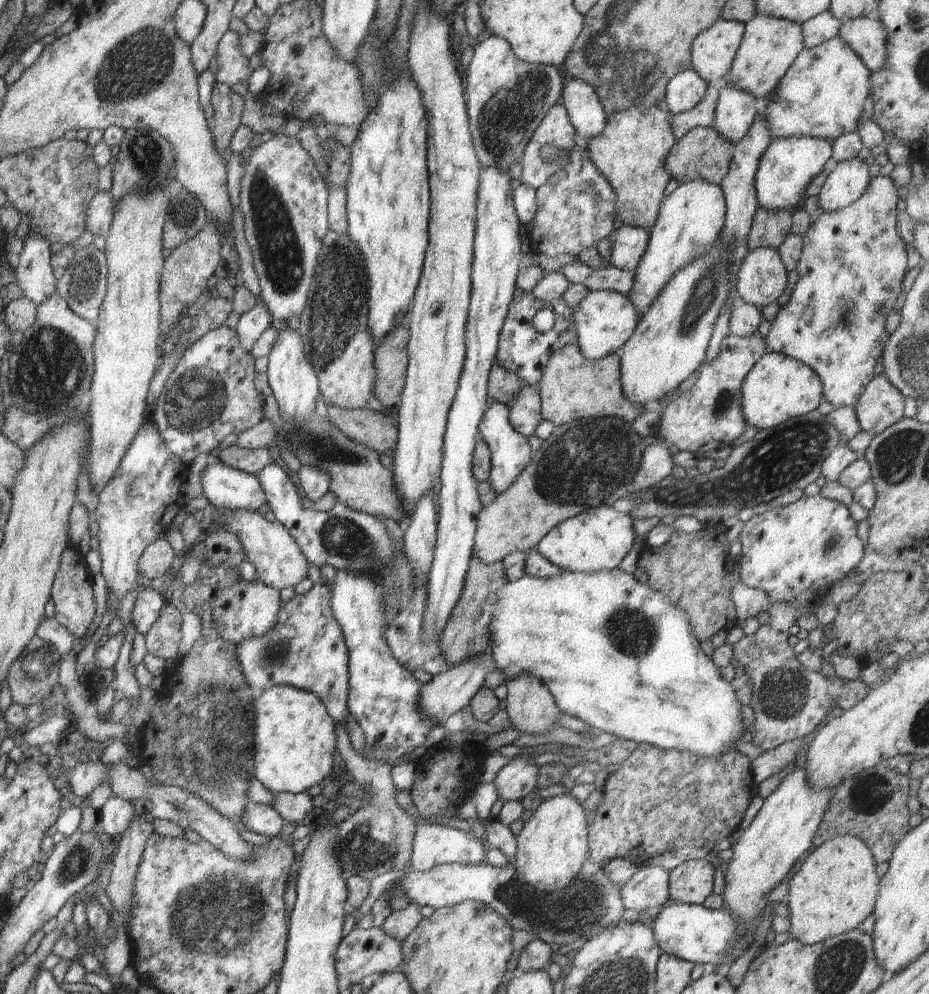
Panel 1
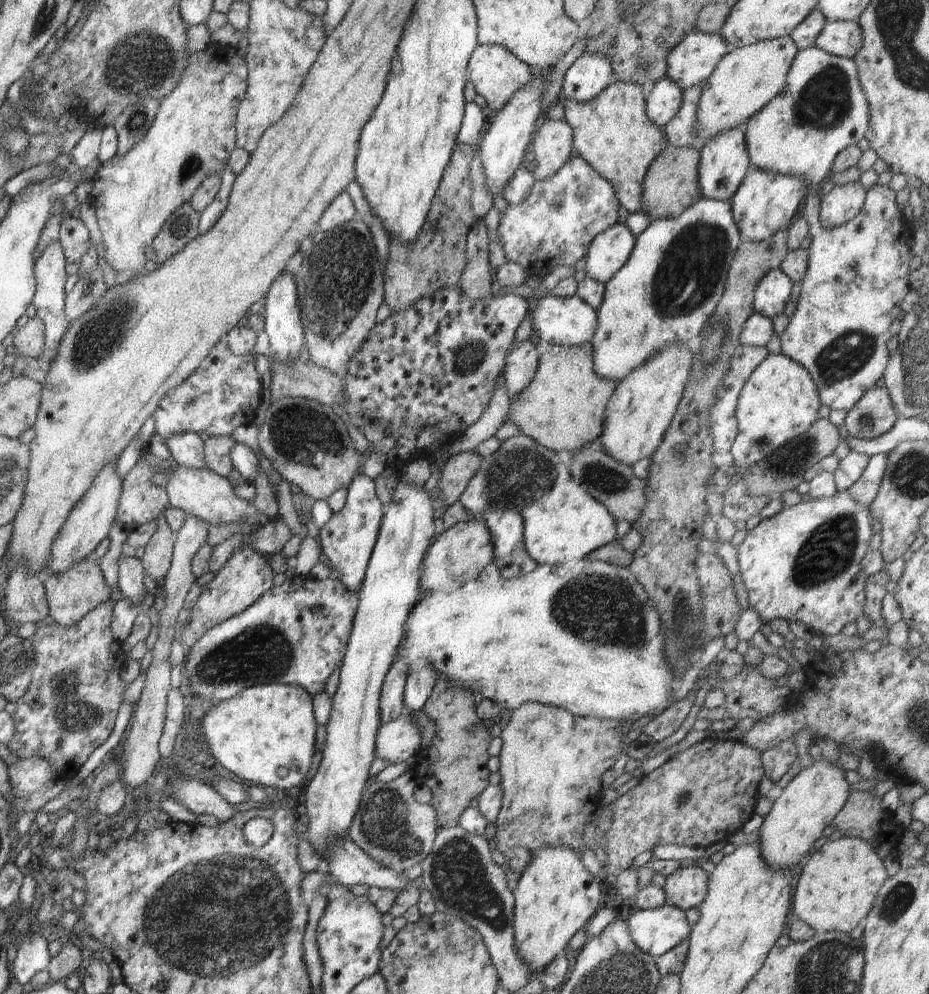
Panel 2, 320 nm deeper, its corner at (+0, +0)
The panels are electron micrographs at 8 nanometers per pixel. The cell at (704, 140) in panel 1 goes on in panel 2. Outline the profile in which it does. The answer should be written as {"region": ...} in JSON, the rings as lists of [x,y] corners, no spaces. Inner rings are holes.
{"region":[[[669,145],[649,166],[643,180],[642,212],[648,214],[650,222],[666,217],[680,216],[689,206],[701,198],[698,186],[698,165],[701,151],[692,147]]]}

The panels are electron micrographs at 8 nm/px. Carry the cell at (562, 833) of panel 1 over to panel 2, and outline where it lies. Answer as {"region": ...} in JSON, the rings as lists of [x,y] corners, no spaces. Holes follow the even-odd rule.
{"region":[[[556,847],[556,848],[543,848],[541,851],[537,852],[537,855],[530,861],[530,864],[527,864],[525,871],[520,875],[518,880],[518,885],[515,891],[513,892],[515,898],[515,905],[513,908],[513,935],[514,935],[514,946],[517,948],[518,956],[521,958],[521,961],[526,965],[530,970],[530,976],[533,972],[538,974],[543,968],[556,959],[560,952],[567,949],[568,942],[570,938],[578,932],[578,930],[585,929],[587,922],[592,918],[592,915],[597,911],[598,908],[602,906],[600,900],[600,894],[602,894],[602,884],[599,879],[594,879],[582,865],[581,861],[582,856],[580,856],[576,851],[573,851],[568,847]]]}

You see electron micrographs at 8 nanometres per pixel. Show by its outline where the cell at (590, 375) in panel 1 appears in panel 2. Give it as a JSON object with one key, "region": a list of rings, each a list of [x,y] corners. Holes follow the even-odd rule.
{"region":[[[582,343],[571,347],[547,344],[541,350],[535,375],[531,381],[512,399],[506,422],[512,422],[519,428],[522,435],[529,436],[538,444],[553,450],[578,451],[584,444],[589,445],[600,438],[605,423],[604,411],[610,396],[614,394],[616,383],[603,379],[594,370],[593,346]]]}

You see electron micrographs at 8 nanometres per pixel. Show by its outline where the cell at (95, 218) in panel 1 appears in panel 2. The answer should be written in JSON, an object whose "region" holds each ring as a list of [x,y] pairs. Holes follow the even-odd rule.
{"region":[[[78,216],[63,217],[58,241],[62,245],[67,263],[80,262],[82,257],[93,248],[90,231]]]}

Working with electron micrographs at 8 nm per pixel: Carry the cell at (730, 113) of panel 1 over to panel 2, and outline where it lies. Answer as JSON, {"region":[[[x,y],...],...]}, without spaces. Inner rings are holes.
{"region":[[[744,127],[728,129],[717,134],[701,148],[701,157],[698,165],[698,186],[704,199],[715,201],[729,201],[738,190],[740,184],[751,166],[747,151]]]}

